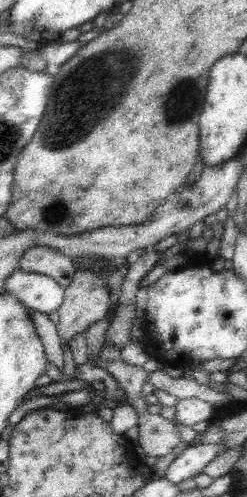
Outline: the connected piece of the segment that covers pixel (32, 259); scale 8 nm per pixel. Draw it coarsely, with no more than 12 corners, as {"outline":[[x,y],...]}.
{"outline":[[50,247],[20,255],[22,271],[48,275],[64,288],[76,272],[74,258]]}

